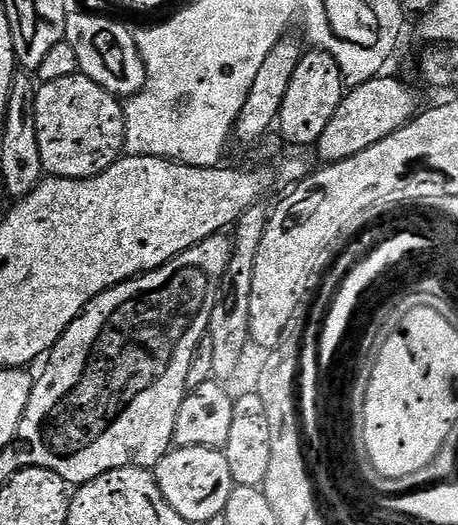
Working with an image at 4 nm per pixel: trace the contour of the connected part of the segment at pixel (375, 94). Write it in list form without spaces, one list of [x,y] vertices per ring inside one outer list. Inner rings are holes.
[[[387,78],[370,79],[368,83],[351,87],[344,94],[341,105],[337,105],[333,121],[325,125],[325,133],[321,133],[317,144],[317,150],[324,164],[345,161],[361,153],[361,149],[377,145],[377,141],[389,137],[415,118],[421,104],[415,100],[414,89],[406,87],[399,79]]]

